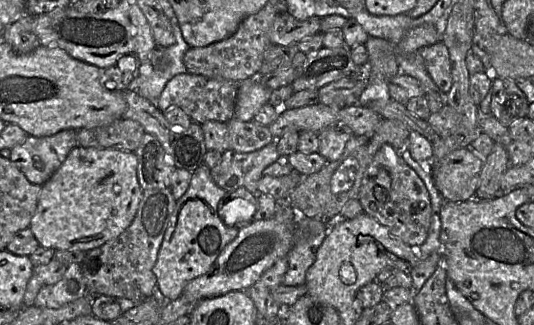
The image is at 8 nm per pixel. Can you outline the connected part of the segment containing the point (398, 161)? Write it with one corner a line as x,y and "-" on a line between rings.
384,144
376,152
363,176
357,198
364,212
387,227
392,236
411,247
425,242
432,217
429,193
416,172
391,145

